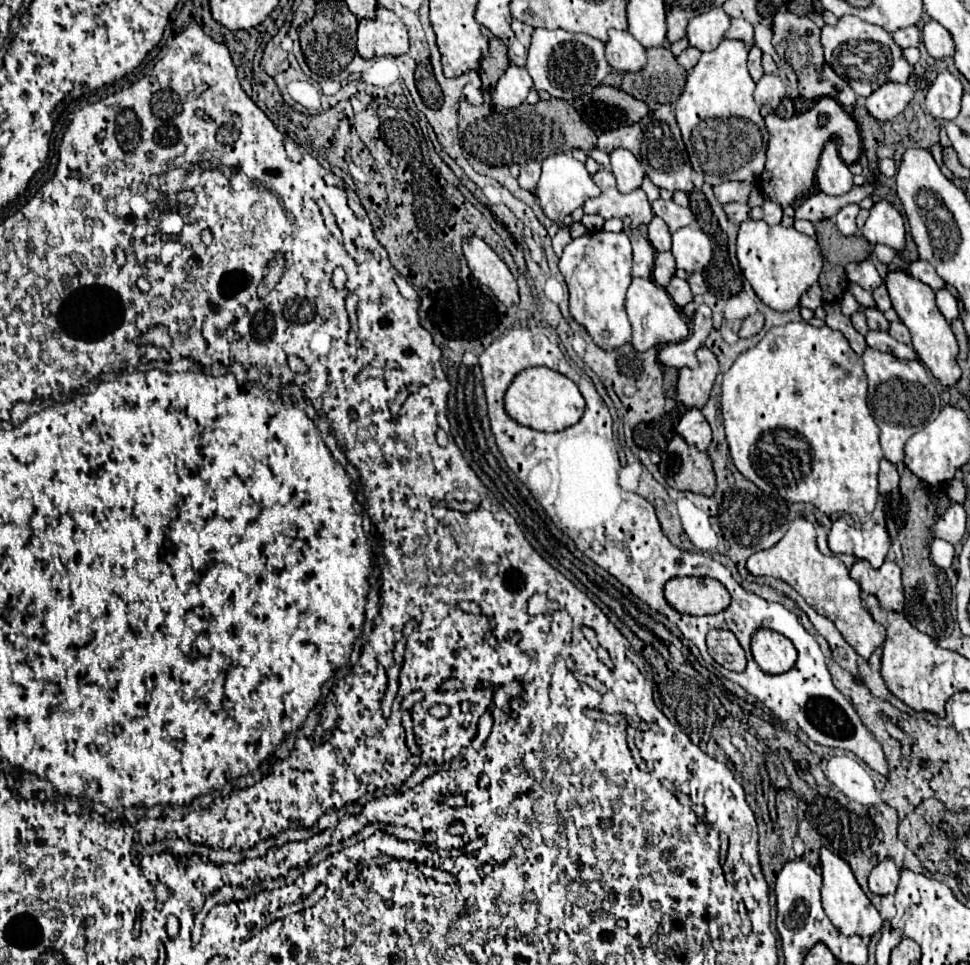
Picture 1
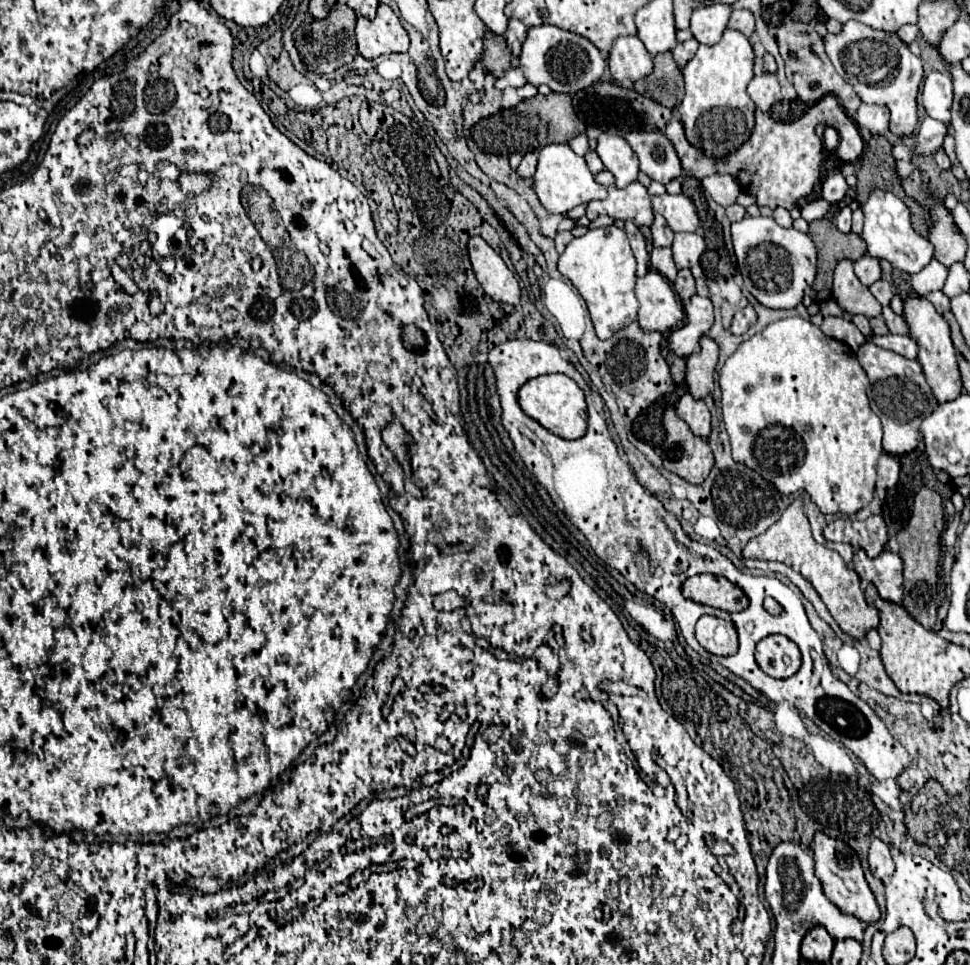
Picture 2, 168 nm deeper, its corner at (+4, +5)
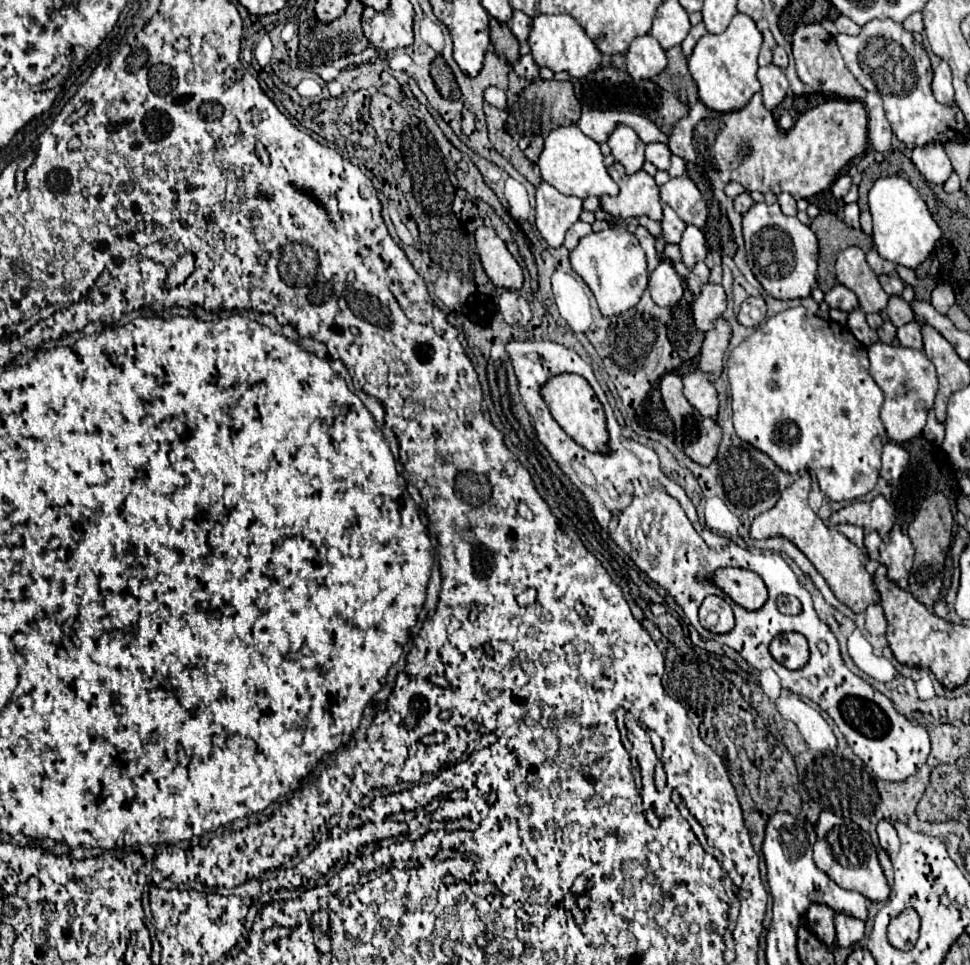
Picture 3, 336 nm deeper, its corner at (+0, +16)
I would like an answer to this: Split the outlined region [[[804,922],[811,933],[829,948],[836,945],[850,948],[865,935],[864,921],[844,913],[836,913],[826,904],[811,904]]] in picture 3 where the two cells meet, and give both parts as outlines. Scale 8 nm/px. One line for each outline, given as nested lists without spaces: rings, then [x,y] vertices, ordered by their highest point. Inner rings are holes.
[[[811,904],[804,916],[807,928],[829,948],[836,946],[835,916],[836,912],[826,904]]]
[[[836,913],[836,945],[841,948],[850,948],[863,939],[866,925],[864,921],[858,920],[844,913]]]

